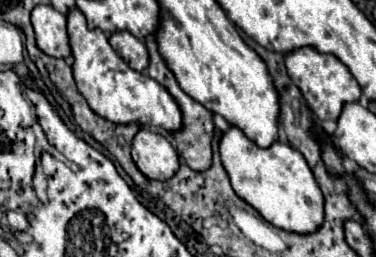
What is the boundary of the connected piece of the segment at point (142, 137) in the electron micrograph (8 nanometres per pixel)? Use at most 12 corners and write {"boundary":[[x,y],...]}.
{"boundary":[[140,130],[132,160],[152,180],[178,172],[178,152],[154,130]]}

